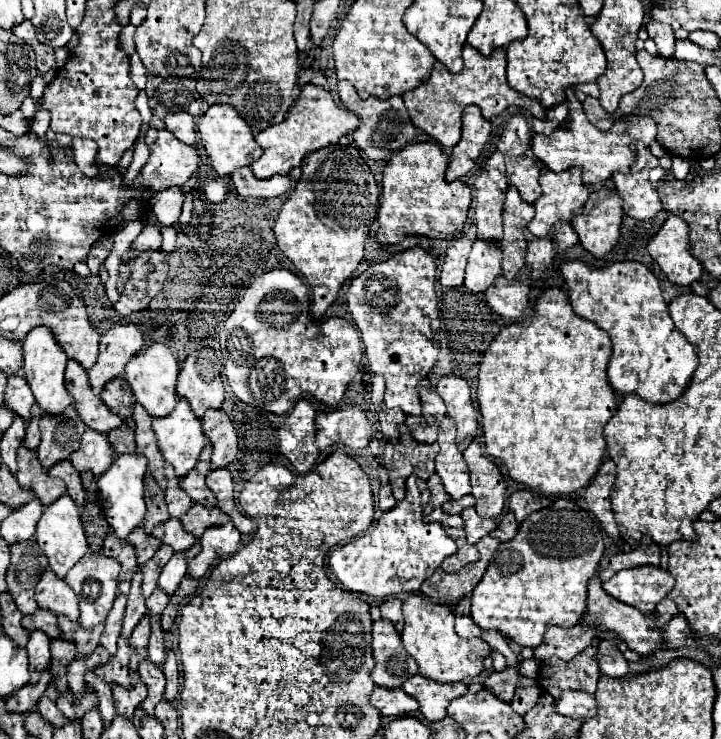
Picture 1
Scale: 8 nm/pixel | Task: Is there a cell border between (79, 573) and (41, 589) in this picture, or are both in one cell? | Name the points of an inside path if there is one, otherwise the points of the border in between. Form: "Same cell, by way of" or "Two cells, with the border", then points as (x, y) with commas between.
Two cells, with the border (64, 578), (70, 585), (70, 588), (78, 595), (79, 621)

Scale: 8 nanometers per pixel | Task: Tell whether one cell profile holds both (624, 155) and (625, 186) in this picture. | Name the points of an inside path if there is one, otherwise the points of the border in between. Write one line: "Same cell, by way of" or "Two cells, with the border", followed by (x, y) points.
Two cells, with the border (610, 181), (615, 173), (623, 172), (627, 174), (634, 165), (636, 153), (632, 147), (633, 143), (641, 141), (643, 145), (650, 148)

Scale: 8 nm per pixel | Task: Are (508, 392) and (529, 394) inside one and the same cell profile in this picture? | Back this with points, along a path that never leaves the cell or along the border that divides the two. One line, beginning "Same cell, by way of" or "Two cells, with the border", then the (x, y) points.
Same cell, by way of (517, 402), (524, 404)

